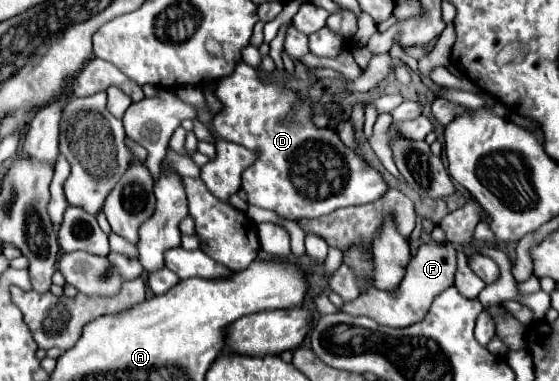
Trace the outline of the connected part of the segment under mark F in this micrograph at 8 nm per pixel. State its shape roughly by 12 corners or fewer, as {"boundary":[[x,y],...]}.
{"boundary":[[421,245],[401,287],[371,287],[341,311],[407,327],[453,285],[455,253]]}

